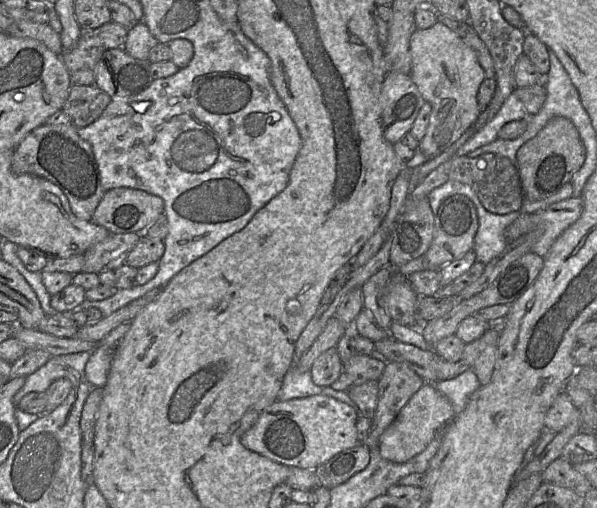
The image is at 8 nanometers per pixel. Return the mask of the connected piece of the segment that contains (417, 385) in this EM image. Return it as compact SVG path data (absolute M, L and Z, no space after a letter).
M399 362L386 363L378 380L376 411L371 419L369 434L363 442L368 448L379 447L381 435L424 384L424 380L407 365Z

